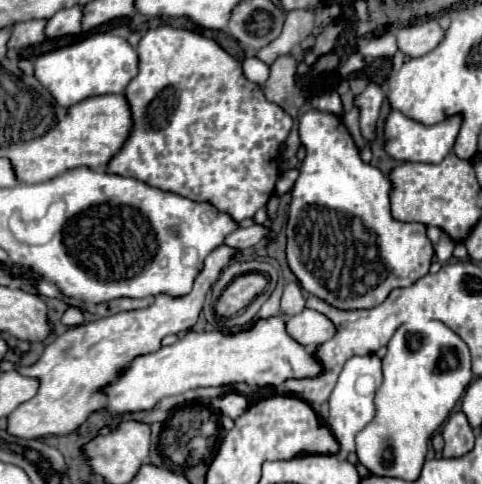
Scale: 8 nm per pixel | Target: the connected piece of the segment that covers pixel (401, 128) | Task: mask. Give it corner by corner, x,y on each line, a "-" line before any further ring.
393,110
387,118
385,124
385,140
387,140
387,152
389,156
393,156
395,160
407,160
407,162
431,162
431,164
439,164
451,150
453,144
457,140
461,128
461,116
447,116
445,120
433,124
433,126
425,126
405,114
401,114
399,110

